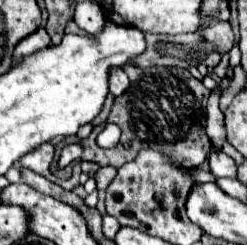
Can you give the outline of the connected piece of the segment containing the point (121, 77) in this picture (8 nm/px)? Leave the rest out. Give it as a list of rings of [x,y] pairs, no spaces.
[[[112,67],[110,73],[108,73],[108,87],[110,87],[110,93],[116,97],[120,93],[124,93],[124,89],[128,89],[130,81],[126,77],[126,73],[120,69],[120,67]]]

